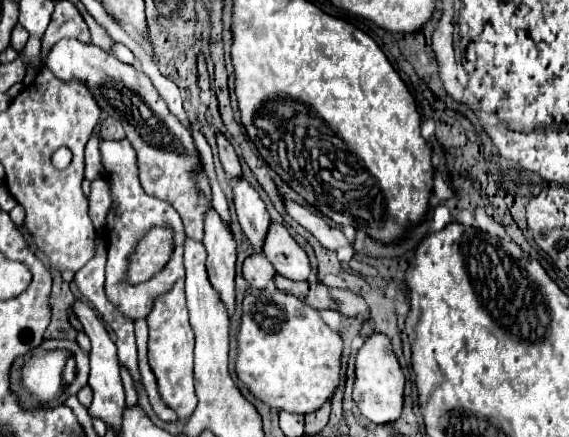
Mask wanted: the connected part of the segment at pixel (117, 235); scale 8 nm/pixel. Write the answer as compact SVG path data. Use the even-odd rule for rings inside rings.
M123 139L123 141L101 141L99 143L99 151L101 151L101 163L103 163L103 171L105 171L105 179L109 185L109 193L113 199L113 205L107 213L107 223L105 223L105 231L107 231L107 251L109 251L109 259L107 259L107 281L105 281L105 295L107 299L131 321L137 319L145 319L151 309L153 303L159 295L165 295L175 281L185 277L185 269L183 269L183 223L181 217L177 215L177 211L173 207L169 207L169 203L159 201L155 197L149 197L141 183L139 183L139 167L137 167L137 153L133 149L133 145ZM153 227L171 227L173 231L173 253L169 257L169 261L165 263L163 271L157 271L151 279L139 283L139 285L131 285L127 281L127 273L129 273L129 259L137 247L137 243L149 233L149 229Z

